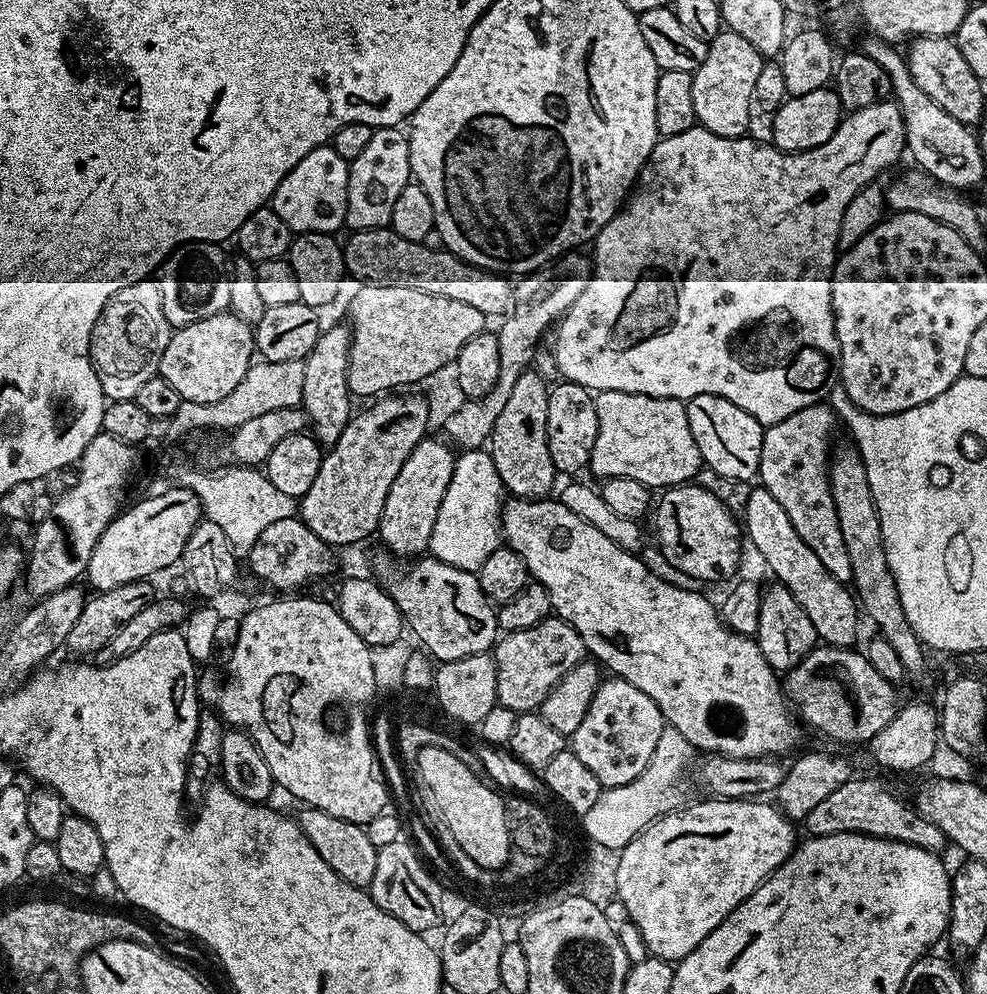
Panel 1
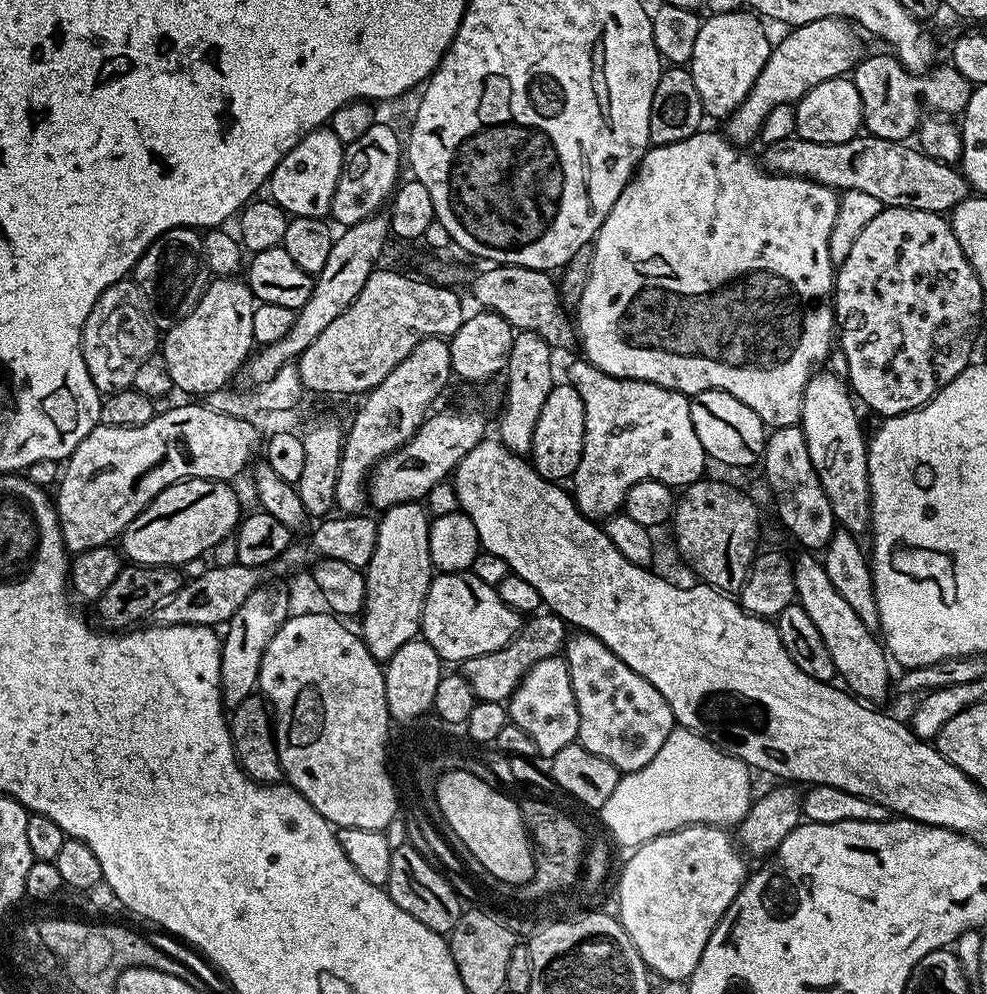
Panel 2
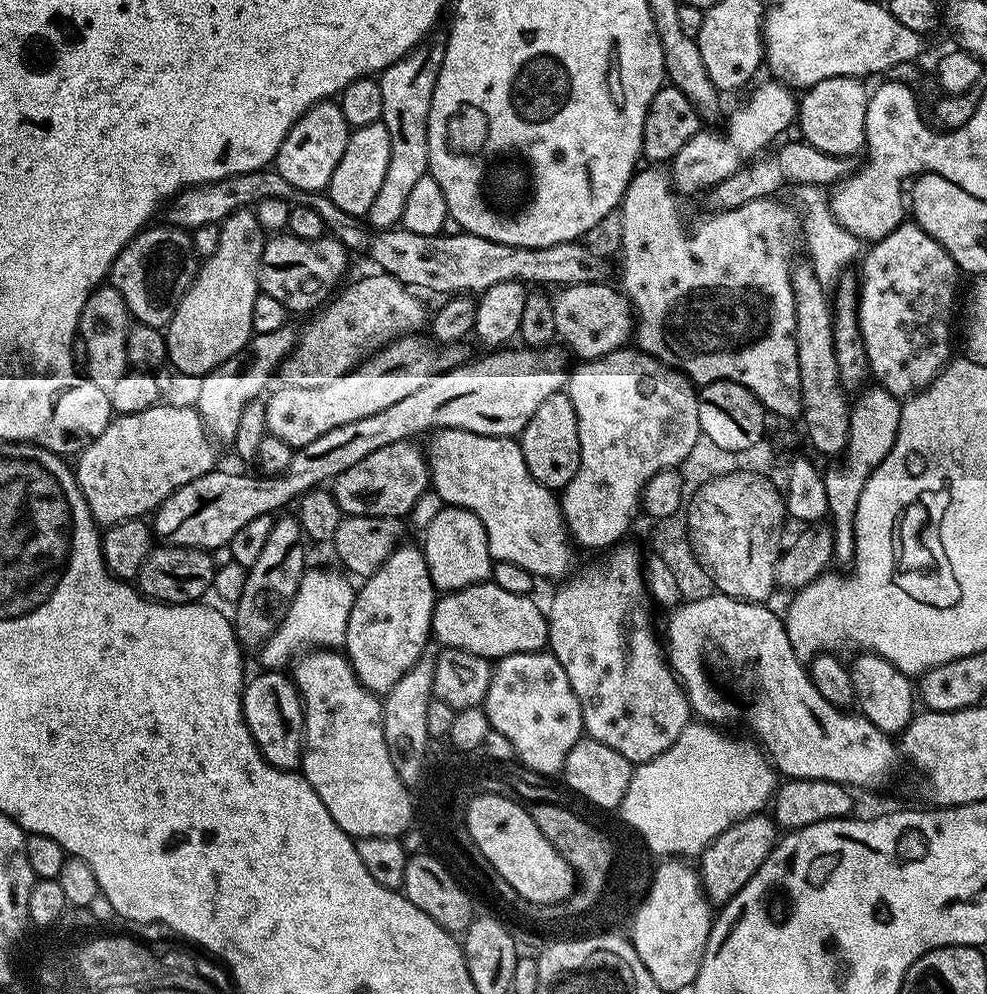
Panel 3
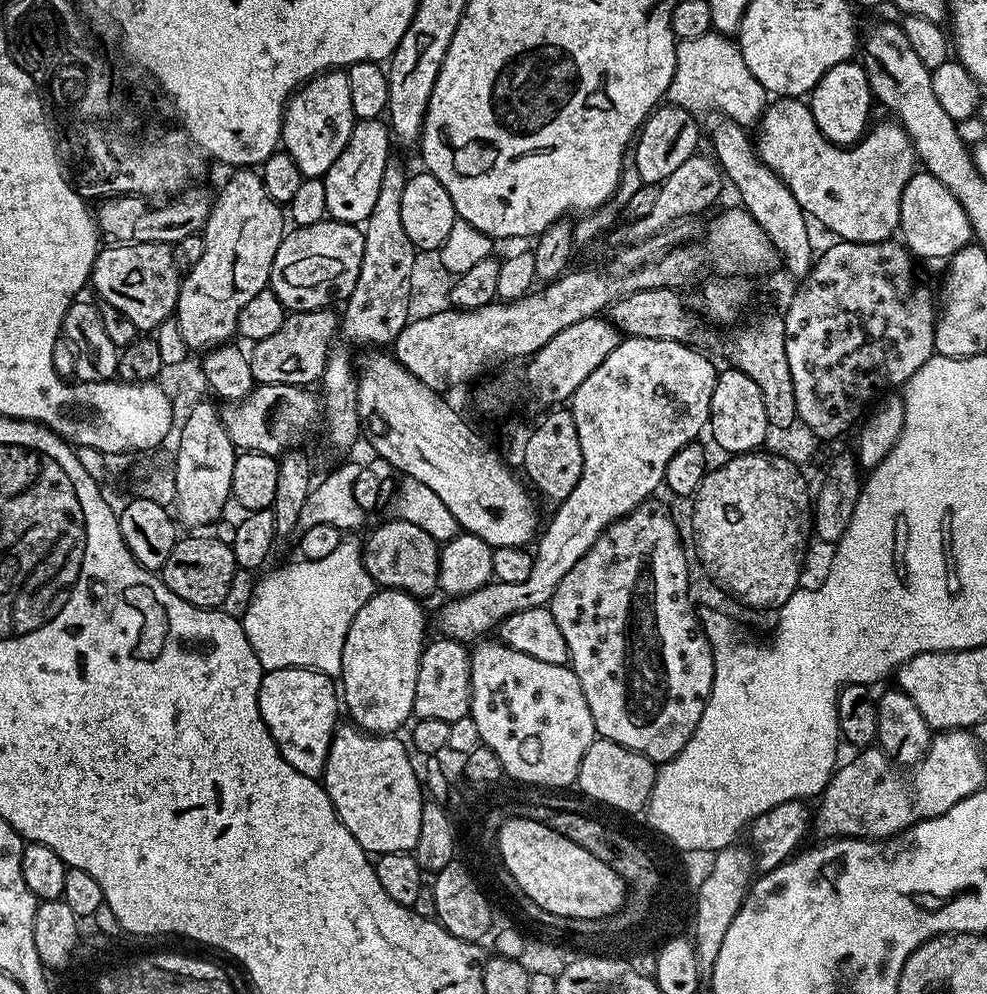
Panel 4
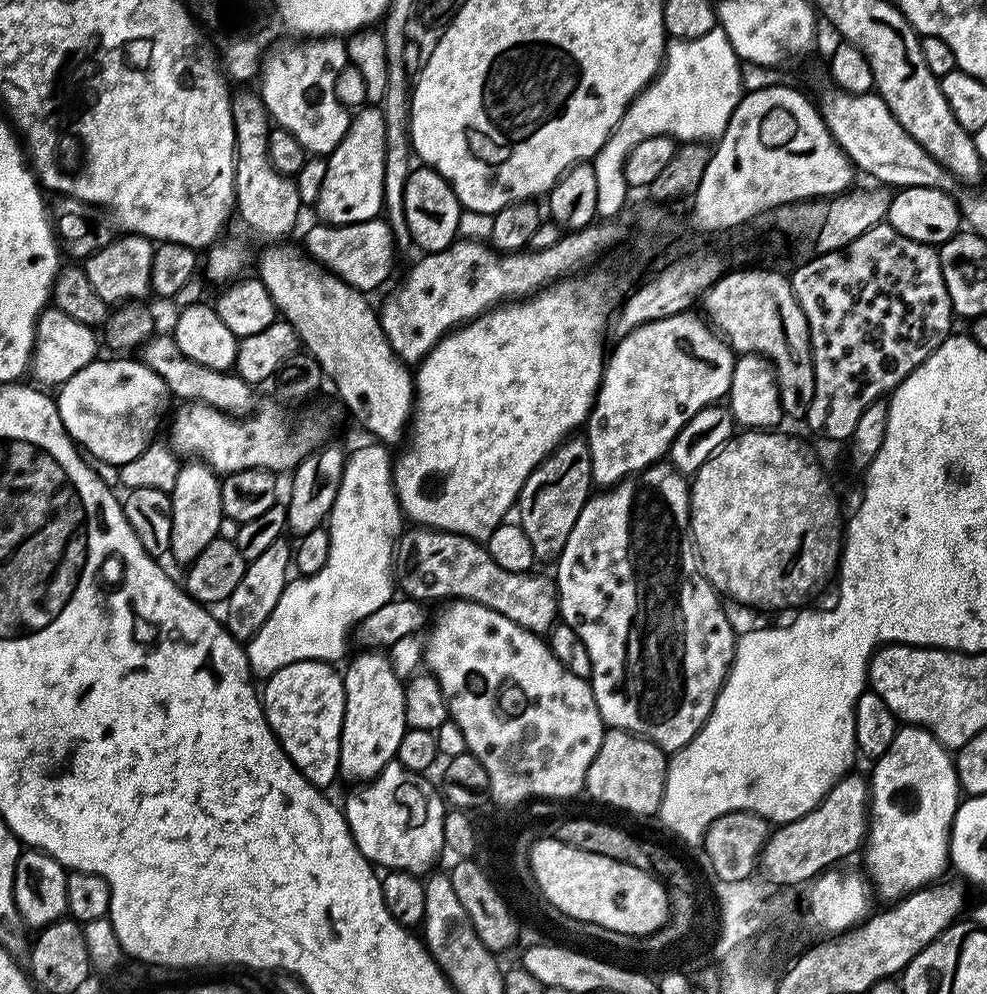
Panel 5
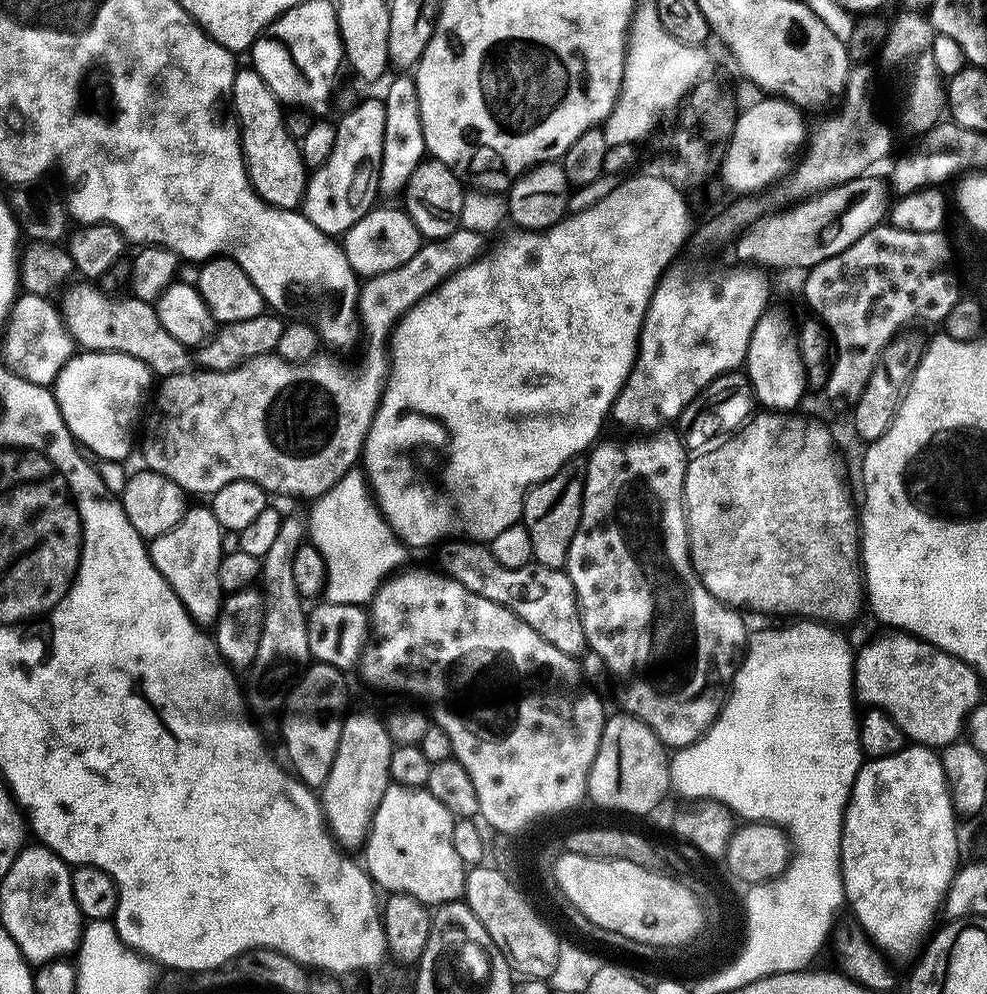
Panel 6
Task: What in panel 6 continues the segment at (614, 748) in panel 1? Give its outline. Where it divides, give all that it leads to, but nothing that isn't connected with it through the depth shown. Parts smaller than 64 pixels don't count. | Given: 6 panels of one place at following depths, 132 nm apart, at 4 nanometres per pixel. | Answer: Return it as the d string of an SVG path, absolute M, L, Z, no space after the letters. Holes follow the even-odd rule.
M652 434L647 438L640 438L640 441L634 444L600 442L591 449L587 457L588 473L584 479L582 518L574 534L574 542L570 542L566 571L576 591L576 601L580 607L587 647L593 648L604 659L605 666L616 675L616 680L620 683L616 692L620 695L621 706L624 707L621 709L627 715L639 716L644 724L652 727L654 734L662 743L669 749L675 750L693 744L698 737L704 735L724 707L732 686L732 679L736 677L736 670L740 666L750 635L742 624L740 612L723 604L716 596L712 596L710 590L706 590L692 564L692 553L688 551L688 515L684 513L684 475L688 469L689 457L686 455L686 449L679 435L660 435Z

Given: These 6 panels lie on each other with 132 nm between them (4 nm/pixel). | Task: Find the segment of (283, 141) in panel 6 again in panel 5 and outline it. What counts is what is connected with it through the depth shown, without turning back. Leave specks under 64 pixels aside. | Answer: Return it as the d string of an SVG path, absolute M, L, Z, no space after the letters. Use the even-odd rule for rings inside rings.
M259 91L236 92L232 97L236 127L236 211L240 224L256 240L280 242L296 224L302 205L293 177L284 176L272 164L268 153L270 117Z

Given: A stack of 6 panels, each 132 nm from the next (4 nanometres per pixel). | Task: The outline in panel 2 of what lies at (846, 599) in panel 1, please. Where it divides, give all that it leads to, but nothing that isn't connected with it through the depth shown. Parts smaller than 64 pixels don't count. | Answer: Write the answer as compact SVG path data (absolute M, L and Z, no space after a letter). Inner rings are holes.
M800 554L804 556L795 557L792 573L794 574L794 582L796 586L796 600L806 610L806 614L810 614L810 622L814 622L814 626L818 626L818 630L822 634L822 642L826 642L826 650L830 650L830 658L834 658L834 666L836 667L836 675L846 685L847 691L853 696L864 702L876 702L872 700L884 700L888 696L888 683L891 682L892 676L888 673L888 664L890 665L890 657L877 635L866 628L862 624L858 615L854 614L854 609L834 590L833 583L826 576L826 570L823 563L819 559L816 560L815 555Z

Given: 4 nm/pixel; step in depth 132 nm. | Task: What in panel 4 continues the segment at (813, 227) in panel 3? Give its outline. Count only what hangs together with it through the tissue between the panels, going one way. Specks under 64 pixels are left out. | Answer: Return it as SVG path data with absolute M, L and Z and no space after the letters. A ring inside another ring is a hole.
M715 30L702 34L702 38L677 43L676 69L667 99L687 112L701 114L708 108L708 96L712 96L713 102L720 107L719 115L727 116L745 130L751 129L751 124L753 127L764 115L766 91L751 74L737 45L727 35Z

